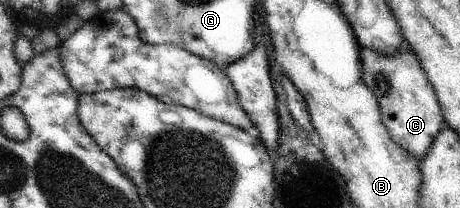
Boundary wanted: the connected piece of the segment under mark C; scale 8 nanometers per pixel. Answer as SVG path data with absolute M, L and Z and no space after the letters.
M362 48L363 81L377 98L381 121L387 127L391 139L403 147L409 155L423 159L443 126L443 115L433 87L425 79L425 71L419 67L417 57L411 51L403 51L395 59L379 51Z

